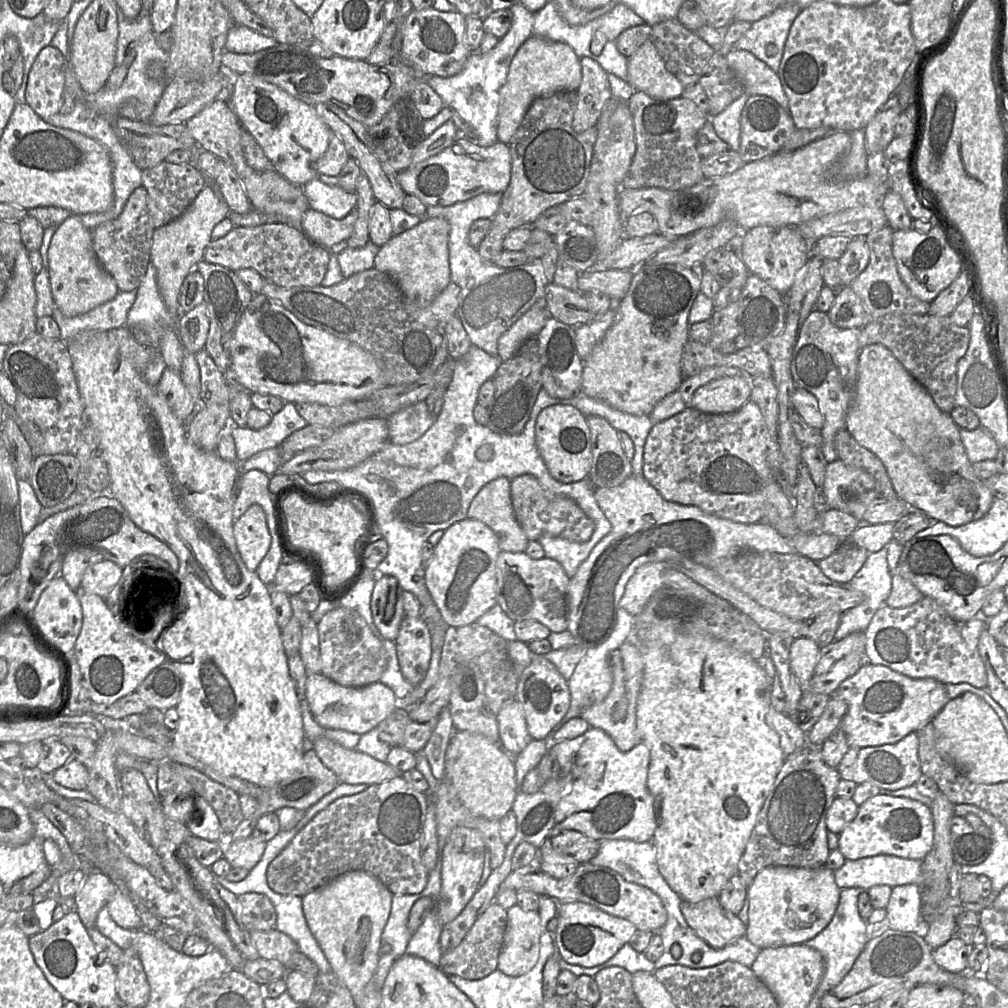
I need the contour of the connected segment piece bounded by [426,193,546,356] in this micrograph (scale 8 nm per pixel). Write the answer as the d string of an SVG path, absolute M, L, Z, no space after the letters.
M482 193L450 206L428 206L426 217L442 217L450 224L448 240L450 278L460 288L456 315L471 344L486 353L498 356L499 337L519 319L539 298L545 297L545 275L541 259L504 268L485 261L469 242L469 230L478 219L492 219L497 213L503 193Z

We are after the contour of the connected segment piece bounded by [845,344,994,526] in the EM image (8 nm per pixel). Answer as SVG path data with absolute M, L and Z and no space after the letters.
M882 344L868 345L859 352L857 379L845 419L845 428L861 446L874 453L880 459L888 473L897 497L904 500L911 510L920 510L932 520L938 520L950 526L960 526L981 519L989 511L994 497L983 481L974 474L972 463L967 457L960 438L960 428L949 414L937 407L928 391L903 367L892 352Z

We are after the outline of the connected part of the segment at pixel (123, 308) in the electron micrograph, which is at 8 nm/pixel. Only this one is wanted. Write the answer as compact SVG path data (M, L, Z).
M119 291L112 300L75 317L64 316L54 303L52 317L59 326L60 339L67 343L83 331L108 331L125 325L127 314L135 302L136 291Z

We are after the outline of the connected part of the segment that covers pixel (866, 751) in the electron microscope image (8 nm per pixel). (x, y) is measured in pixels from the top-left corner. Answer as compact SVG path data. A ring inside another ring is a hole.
M913 731L894 744L860 748L852 771L842 778L853 780L856 784L869 782L880 789L899 790L914 785L921 775L918 737L916 731Z

